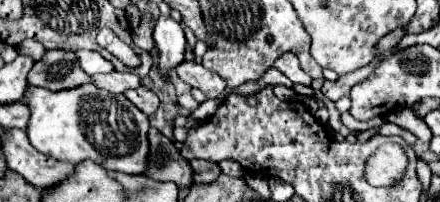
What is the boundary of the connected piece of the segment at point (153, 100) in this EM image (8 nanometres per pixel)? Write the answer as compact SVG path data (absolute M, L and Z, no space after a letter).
M139 86L137 90L127 90L125 96L127 96L127 100L131 100L141 112L145 112L147 116L153 114L153 112L157 110L157 106L159 106L157 94L155 94L153 90L145 88L145 86Z

